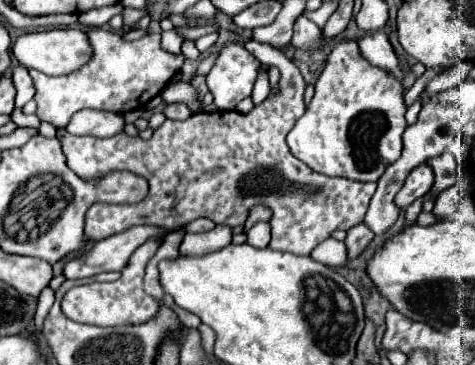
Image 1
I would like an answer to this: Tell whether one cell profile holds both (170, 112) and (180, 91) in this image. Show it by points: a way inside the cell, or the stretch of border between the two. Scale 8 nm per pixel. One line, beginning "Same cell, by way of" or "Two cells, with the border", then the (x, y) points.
Two cells, with the border (167, 104), (186, 104), (191, 109), (192, 113)

